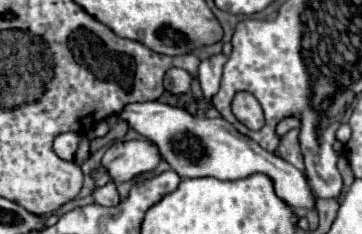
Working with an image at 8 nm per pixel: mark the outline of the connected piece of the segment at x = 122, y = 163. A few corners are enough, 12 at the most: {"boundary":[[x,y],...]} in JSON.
{"boundary":[[116,141],[102,169],[118,185],[152,171],[160,161],[152,143]]}

